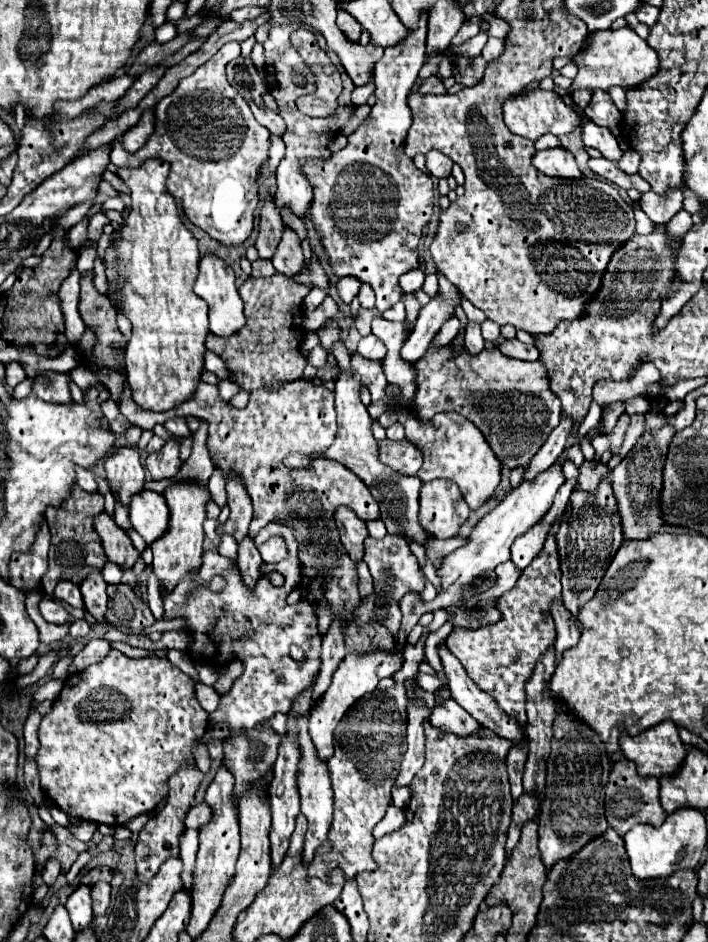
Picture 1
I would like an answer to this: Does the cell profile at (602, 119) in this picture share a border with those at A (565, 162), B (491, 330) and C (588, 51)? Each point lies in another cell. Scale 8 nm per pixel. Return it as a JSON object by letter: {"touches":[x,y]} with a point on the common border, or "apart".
{"A":"apart","B":"apart","C":{"touches":[598,89]}}

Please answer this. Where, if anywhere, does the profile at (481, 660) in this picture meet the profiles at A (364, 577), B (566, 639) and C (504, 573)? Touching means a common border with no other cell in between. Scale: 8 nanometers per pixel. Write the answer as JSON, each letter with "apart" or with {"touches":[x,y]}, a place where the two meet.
{"A":"apart","B":{"touches":[553,620]},"C":{"touches":[512,587]}}

